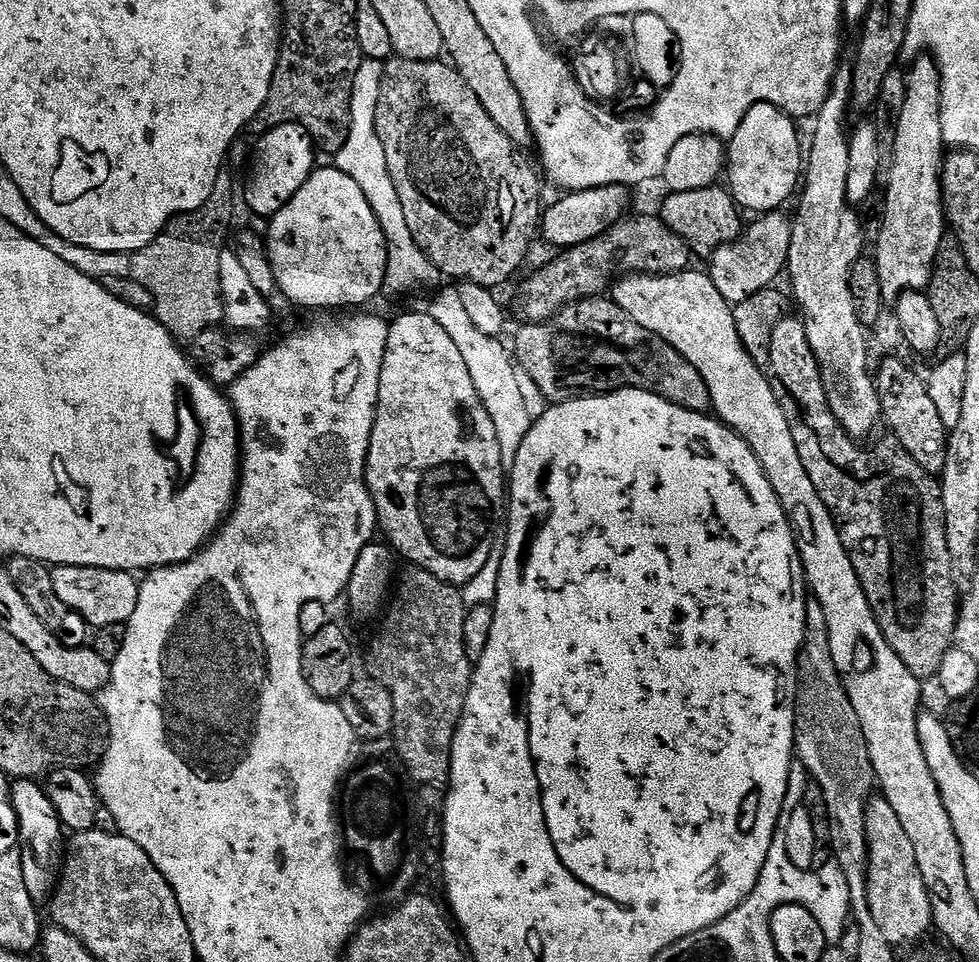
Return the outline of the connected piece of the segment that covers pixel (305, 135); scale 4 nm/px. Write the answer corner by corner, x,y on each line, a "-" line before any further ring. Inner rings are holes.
279,124
276,128
269,128
267,132
259,137
256,144
256,152
251,153
250,165
252,164
252,173
248,176
248,185
244,188
244,204
256,216
265,216
271,218
282,210
302,190
302,186
311,178
314,169
317,167
318,157
317,149
314,147
314,141
310,133
302,126
297,124

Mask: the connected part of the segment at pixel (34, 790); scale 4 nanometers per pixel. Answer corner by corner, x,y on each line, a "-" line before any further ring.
15,781
11,785
10,795
16,811
16,821
20,827
20,843
22,845
20,865
22,866
22,878
26,882
26,890
30,894
33,904
47,905
58,883
58,861
62,856
62,848
59,848
56,843
60,840
62,825
56,816
47,791
37,781

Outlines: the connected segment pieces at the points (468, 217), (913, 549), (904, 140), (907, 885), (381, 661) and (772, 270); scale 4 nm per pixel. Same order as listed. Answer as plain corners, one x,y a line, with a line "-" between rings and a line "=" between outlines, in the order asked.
392,58
384,64
378,106
376,107
376,133
382,142
382,150
386,152
386,170
390,170
394,190
398,190
398,202
402,202
402,211
406,214
406,226
410,226
410,234
414,238
414,242
418,242
418,246
428,255
432,265
445,277
453,276
456,279
453,281
480,284
483,288
493,290
499,289
499,284
506,283
523,266
524,259
528,256
528,247
532,244
532,235
534,237
537,235
542,219
541,177
538,172
538,177
536,177
531,162
524,157
527,155
517,148
514,142
510,142
510,138
506,138
506,134
502,134
502,130
498,130
498,126
494,126
490,114
486,114
486,109
482,107
482,102
478,102
474,90
470,90
470,86
466,86
462,74
458,74
458,70
443,59
402,60
=
788,314
781,318
770,334
770,346
766,349
766,356
768,356
766,368
770,375
772,389
786,414
786,422
790,422
790,434
794,434
794,446
798,446
798,458
802,458
802,466
806,466
806,474
810,474
810,482
814,482
814,490
818,490
822,502
826,502
826,506
838,526
838,534
846,546
846,554
850,554
850,562
854,562
854,574
858,574
858,582
862,582
862,590
874,610
874,618
878,622
886,642
892,647
894,654
898,654
898,658
902,658
902,662
910,670
910,674
914,674
916,679
921,682
927,682
931,676
932,679
939,677
942,658
946,658
946,654
954,647
956,617
958,615
958,592
956,596
956,584
952,581
952,576
954,577
952,559
950,558
950,550
946,546
944,507
942,506
939,479
922,466
918,466
918,462
914,462
914,458
898,442
880,444
877,448
872,448
867,452
864,446
861,446
852,437
847,436
828,408
828,399
824,393
824,382
820,378
820,370
817,368
816,359
810,350
810,342
806,338
804,320
793,316
=
920,54
915,57
912,69
907,69
906,102
902,102
902,114
898,118
896,140
890,145
892,152
892,169
887,169
888,196
884,201
884,225
880,228
880,238
875,241
874,259
878,278
882,286
885,301
894,302
903,292
918,292
927,289
931,282
938,254
939,243
946,239
946,217
944,214
944,197
940,186
940,174
946,155
946,145
940,121
940,67
931,55
=
883,795
871,797
866,806
866,842
868,843
868,909
872,911
878,930
882,930
882,938
893,946
908,944
911,940
920,940
933,927
932,902
928,890
918,870
918,858
914,858
914,846
906,830
902,830
902,822
898,822
898,814
=
412,566
407,569
409,572
404,577
399,577
400,593
396,596
396,605
388,612
388,617
384,620
384,625
380,628
380,633
372,640
372,653
368,656
368,668
371,679
377,680
386,690
390,690
390,698
394,702
394,741
396,740
396,752
400,755
400,760
404,763
404,768
417,781
420,786
434,786
441,790
448,787
448,775
452,769
452,743
456,737
456,731
460,725
460,719
464,717
464,703
468,697
468,691
472,685
472,674
474,671
473,661
466,658
466,648
462,642
462,626
464,625
465,604
461,593
453,585
444,584
434,574
426,570
=
777,210
753,219
756,221
741,231
739,240
723,244
718,251
712,253
710,275
714,286
718,288
718,294
722,294
728,304
741,304
763,288
773,287
777,283
776,279
787,269
792,220
784,217
784,214
783,211

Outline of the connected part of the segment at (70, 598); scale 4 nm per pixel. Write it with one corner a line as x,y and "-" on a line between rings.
62,564
51,569
51,584
50,592
55,603
65,604
86,623
93,624
92,628
96,630
115,623
127,625
128,619
134,614
134,606
138,606
140,580
131,572

